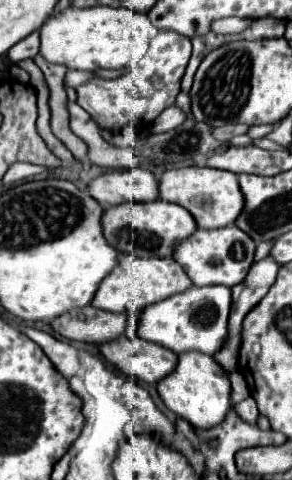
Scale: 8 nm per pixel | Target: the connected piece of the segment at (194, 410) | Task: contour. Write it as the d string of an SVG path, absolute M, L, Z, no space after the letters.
M192 350L190 354L178 354L176 368L156 384L156 390L166 408L176 416L188 420L194 428L218 426L224 420L226 412L232 408L228 374L212 356L198 354L196 350Z

